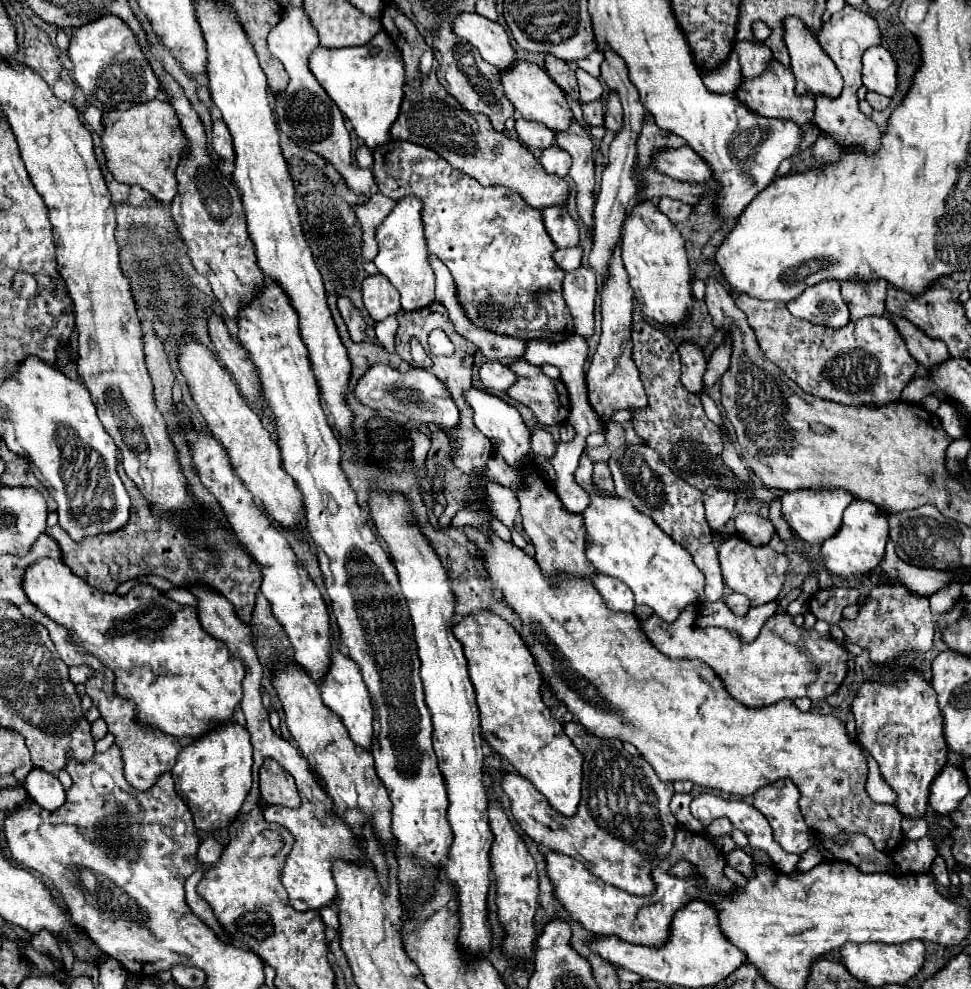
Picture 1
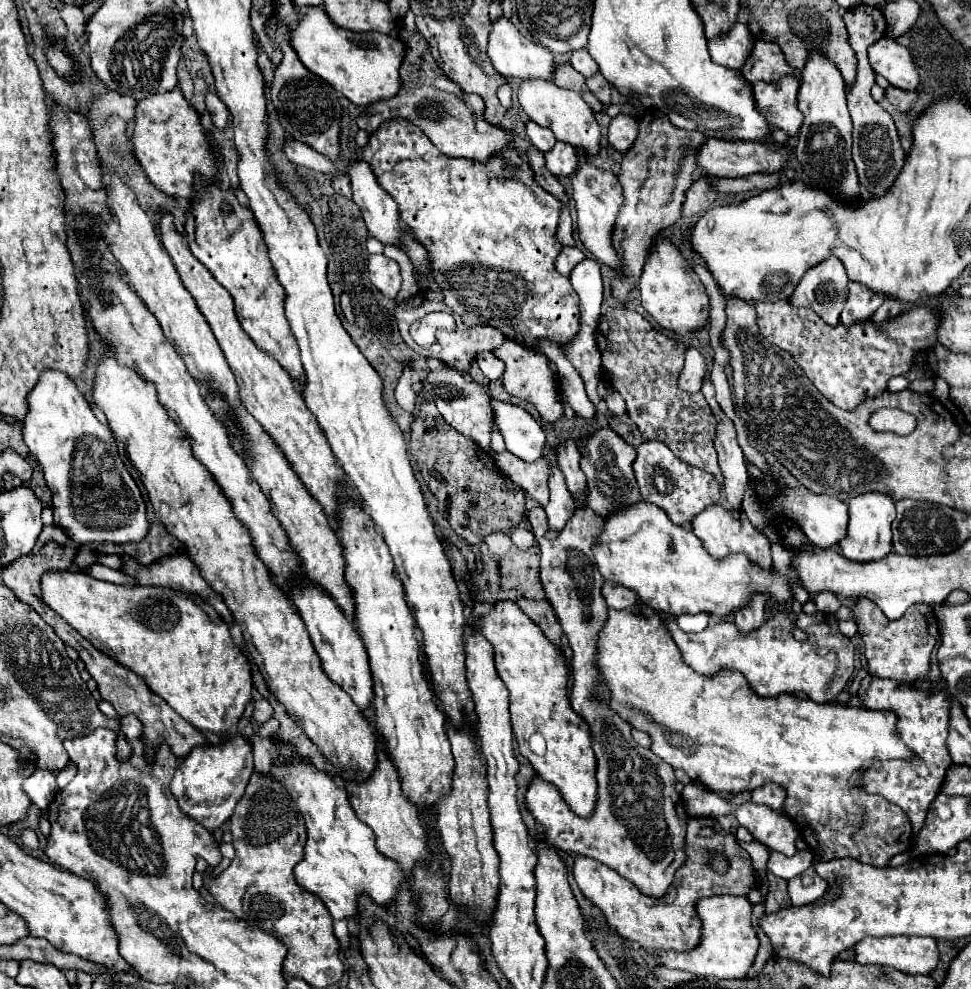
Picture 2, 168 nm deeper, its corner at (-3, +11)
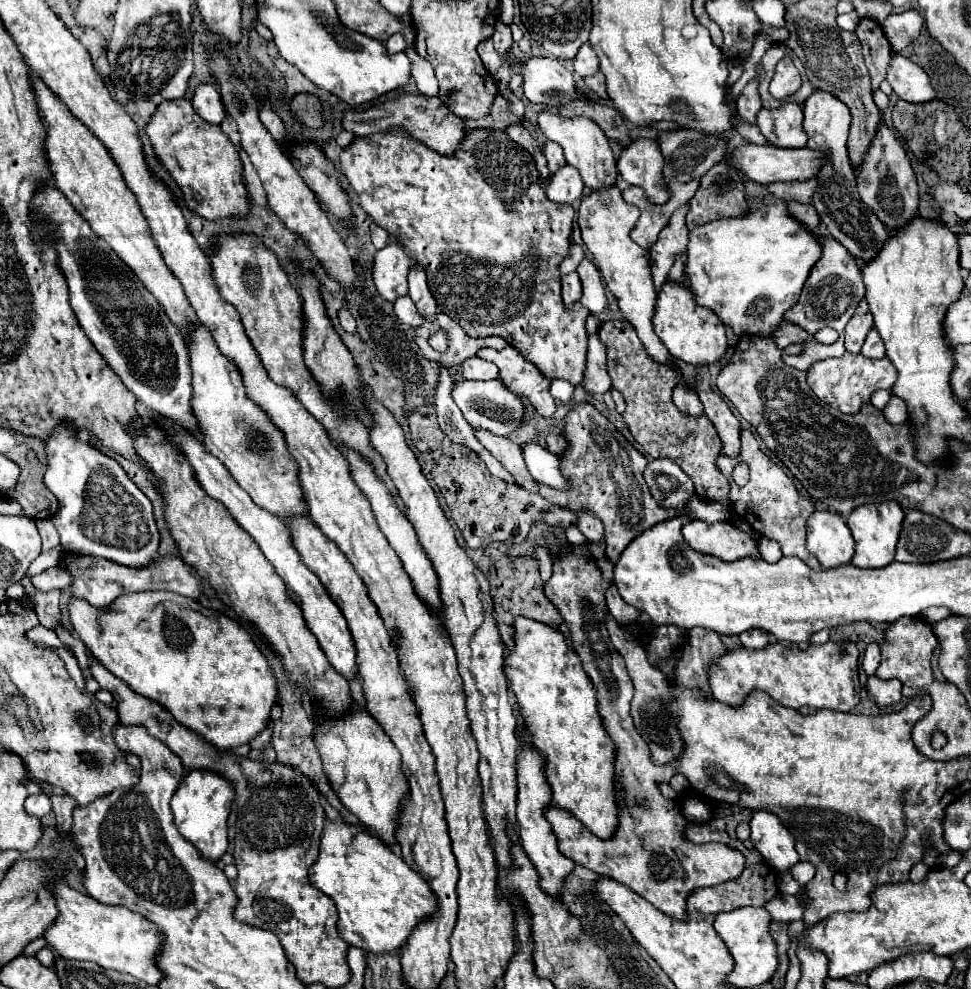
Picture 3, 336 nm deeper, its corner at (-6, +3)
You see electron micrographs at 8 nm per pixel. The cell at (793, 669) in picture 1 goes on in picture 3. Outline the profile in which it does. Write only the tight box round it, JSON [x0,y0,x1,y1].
[708,640,860,712]

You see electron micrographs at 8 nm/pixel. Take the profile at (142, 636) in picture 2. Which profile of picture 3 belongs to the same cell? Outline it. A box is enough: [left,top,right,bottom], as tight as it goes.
[68,592,276,750]

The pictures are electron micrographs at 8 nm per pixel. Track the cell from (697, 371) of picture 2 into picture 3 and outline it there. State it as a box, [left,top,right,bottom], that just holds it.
[674,382,702,414]

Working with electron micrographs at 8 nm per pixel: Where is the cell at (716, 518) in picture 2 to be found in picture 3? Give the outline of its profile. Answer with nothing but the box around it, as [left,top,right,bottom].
[682,518,760,560]

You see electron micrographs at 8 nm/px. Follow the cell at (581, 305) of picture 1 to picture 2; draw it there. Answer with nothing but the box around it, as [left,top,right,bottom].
[571,258,603,328]

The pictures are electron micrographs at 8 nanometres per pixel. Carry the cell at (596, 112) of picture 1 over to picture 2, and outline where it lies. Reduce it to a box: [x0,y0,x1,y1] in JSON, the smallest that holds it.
[587,72,611,106]

